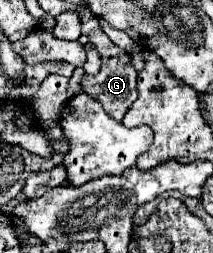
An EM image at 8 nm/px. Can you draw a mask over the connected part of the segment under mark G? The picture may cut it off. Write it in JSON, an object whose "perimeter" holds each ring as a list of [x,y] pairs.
{"perimeter":[[[101,43],[103,67],[95,77],[83,79],[83,89],[93,99],[103,103],[113,119],[121,121],[137,99],[137,71],[131,65],[131,55],[119,49],[113,51],[109,43]]]}

